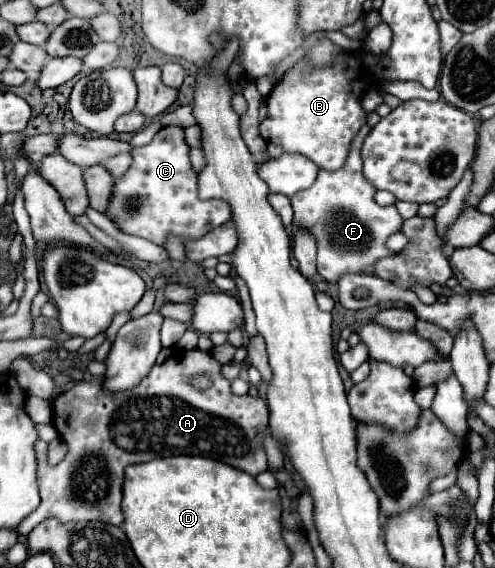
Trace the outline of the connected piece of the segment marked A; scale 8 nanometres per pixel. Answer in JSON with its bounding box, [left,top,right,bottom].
[19,350,269,534]

